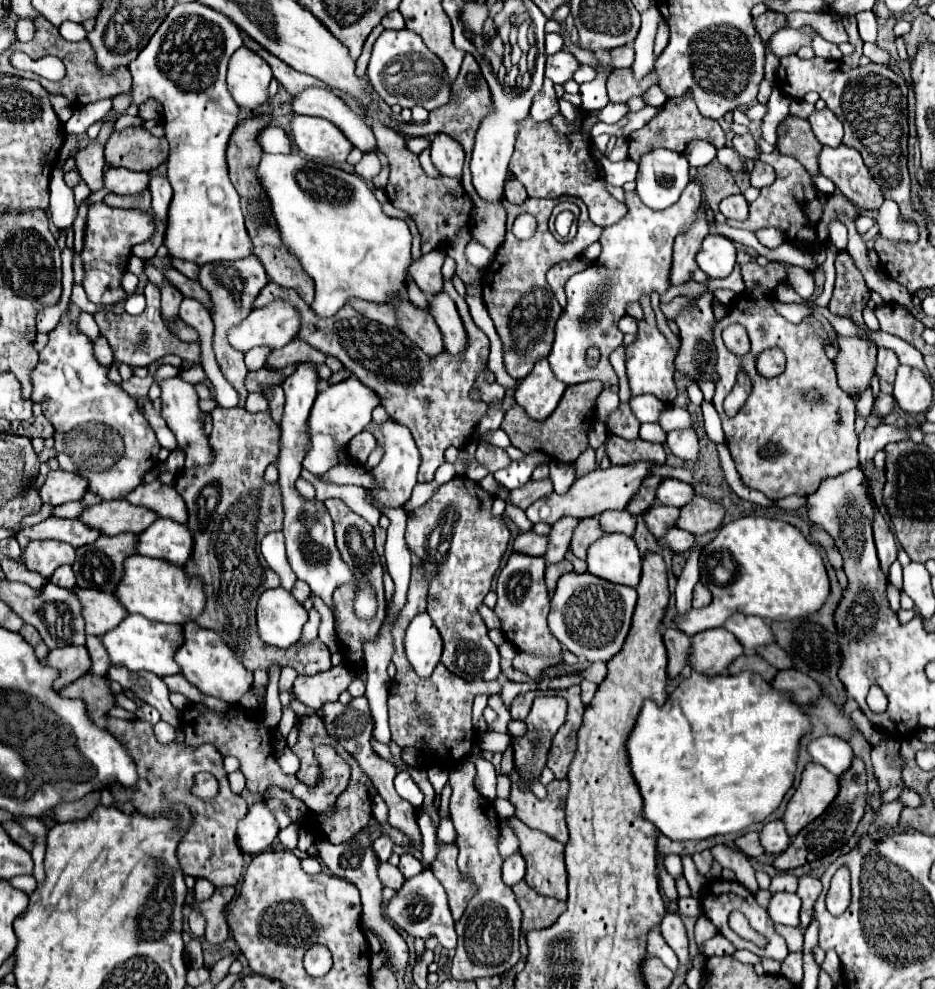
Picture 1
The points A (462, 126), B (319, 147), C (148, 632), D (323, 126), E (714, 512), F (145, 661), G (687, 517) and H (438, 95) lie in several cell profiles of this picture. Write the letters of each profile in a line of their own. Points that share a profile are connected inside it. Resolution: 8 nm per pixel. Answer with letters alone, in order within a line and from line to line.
A
B D
C F
E G
H

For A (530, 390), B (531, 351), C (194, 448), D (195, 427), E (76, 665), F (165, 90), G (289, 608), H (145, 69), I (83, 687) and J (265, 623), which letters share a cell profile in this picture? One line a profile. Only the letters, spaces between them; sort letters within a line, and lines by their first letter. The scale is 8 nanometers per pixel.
A
B
C D
E
F H
G J
I

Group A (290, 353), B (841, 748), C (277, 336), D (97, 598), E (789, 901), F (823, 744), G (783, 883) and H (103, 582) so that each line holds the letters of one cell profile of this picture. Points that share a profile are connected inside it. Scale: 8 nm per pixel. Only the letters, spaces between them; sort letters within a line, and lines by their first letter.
A
B F
C
D
E
G
H

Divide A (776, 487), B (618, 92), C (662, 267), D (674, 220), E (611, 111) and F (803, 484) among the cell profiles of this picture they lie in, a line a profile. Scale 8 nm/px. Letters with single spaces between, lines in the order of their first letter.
A F
B
C D
E

